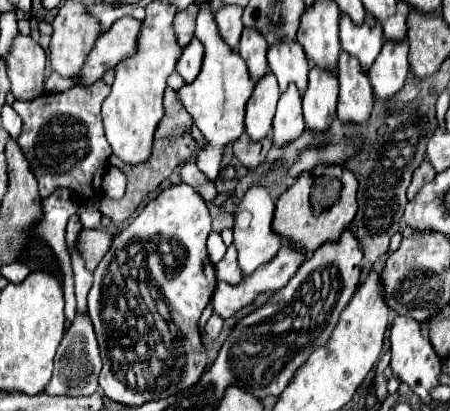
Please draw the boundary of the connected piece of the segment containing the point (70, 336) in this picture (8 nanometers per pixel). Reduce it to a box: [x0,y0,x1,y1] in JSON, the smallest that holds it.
[43,313,101,395]

